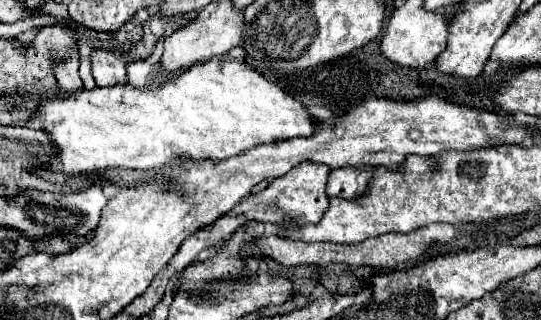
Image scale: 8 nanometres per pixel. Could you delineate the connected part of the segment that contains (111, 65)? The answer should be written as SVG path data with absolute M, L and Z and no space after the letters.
M93 48L91 52L91 74L99 86L109 86L111 82L127 82L125 60L113 50Z

